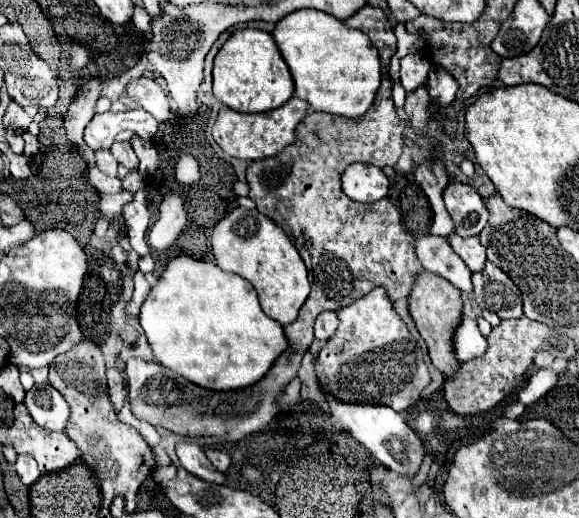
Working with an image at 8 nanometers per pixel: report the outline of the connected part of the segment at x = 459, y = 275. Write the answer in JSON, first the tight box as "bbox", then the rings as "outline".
{"bbox":[416,235,472,293],"outline":[[[424,235],[416,239],[416,255],[426,271],[440,275],[450,281],[456,289],[470,293],[472,291],[472,271],[462,263],[460,255],[446,243],[444,237]]]}

